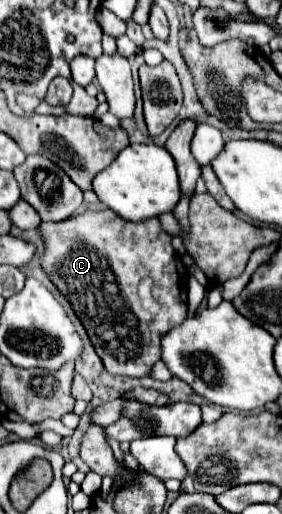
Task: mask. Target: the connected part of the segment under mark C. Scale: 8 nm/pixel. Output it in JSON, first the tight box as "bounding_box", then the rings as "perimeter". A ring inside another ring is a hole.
{"bounding_box":[38,209,188,377],"perimeter":[[[104,209],[104,211],[84,211],[58,223],[42,223],[38,231],[44,241],[44,255],[40,257],[40,265],[50,277],[50,281],[56,285],[56,289],[70,301],[98,357],[102,359],[104,369],[110,375],[126,375],[126,377],[148,375],[150,367],[160,359],[160,337],[186,319],[188,269],[178,257],[178,253],[172,249],[170,243],[172,237],[162,229],[160,221],[146,219],[140,223],[130,223],[120,219],[110,209]],[[144,277],[154,279],[152,295],[160,301],[160,311],[156,315],[148,313],[140,305],[138,285]]]}

